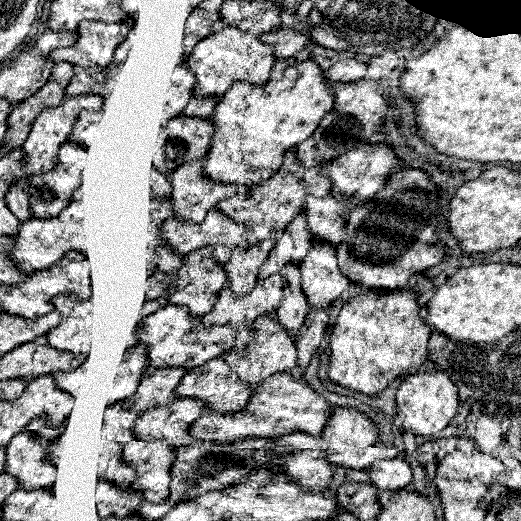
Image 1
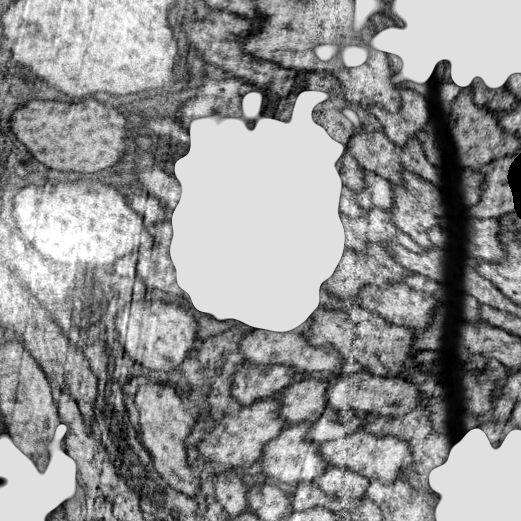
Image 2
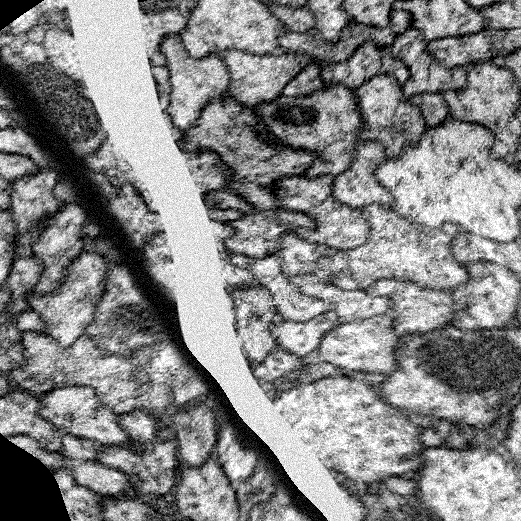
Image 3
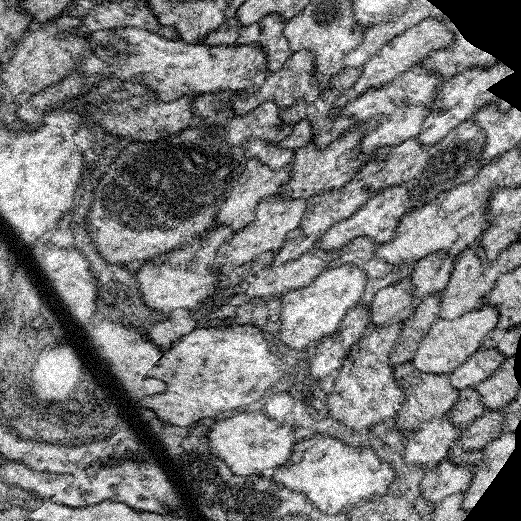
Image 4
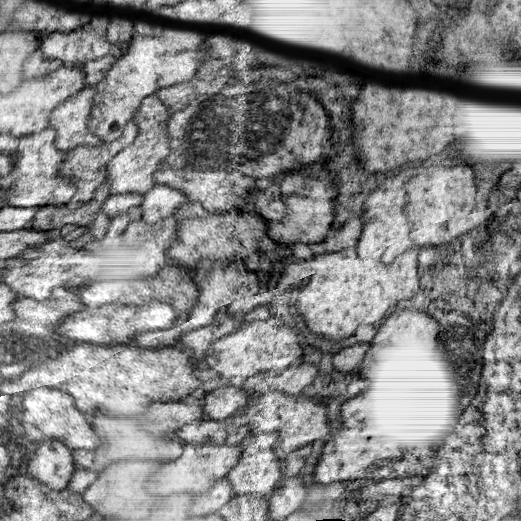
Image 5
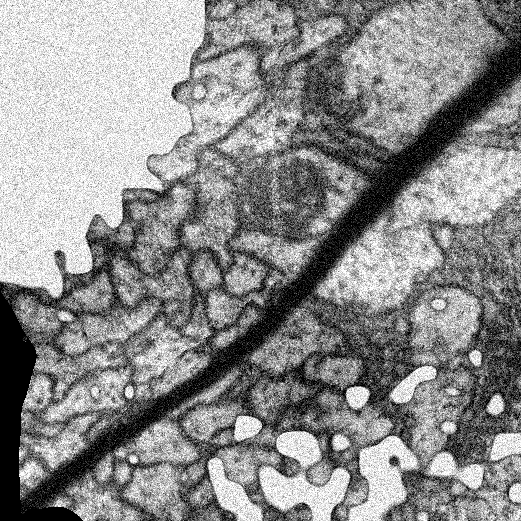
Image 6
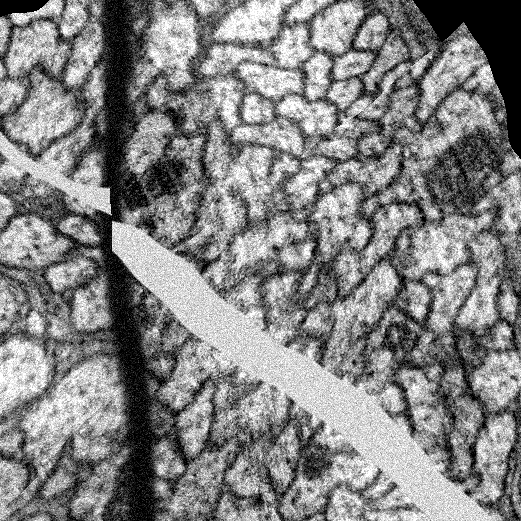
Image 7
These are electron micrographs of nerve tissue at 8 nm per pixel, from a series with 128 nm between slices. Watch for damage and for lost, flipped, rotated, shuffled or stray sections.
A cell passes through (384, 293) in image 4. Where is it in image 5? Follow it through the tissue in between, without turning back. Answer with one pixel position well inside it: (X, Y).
(222, 404)

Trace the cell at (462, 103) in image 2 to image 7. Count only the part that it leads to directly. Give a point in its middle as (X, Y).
(438, 336)

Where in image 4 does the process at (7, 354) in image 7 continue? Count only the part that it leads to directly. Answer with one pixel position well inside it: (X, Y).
(248, 443)

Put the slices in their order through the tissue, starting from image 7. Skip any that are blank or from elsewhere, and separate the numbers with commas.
7, 1, 3, 2, 6, 5, 4

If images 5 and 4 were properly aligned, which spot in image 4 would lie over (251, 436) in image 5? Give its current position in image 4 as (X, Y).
(379, 377)

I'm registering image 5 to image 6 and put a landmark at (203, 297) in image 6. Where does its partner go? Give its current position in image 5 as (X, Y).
(132, 214)

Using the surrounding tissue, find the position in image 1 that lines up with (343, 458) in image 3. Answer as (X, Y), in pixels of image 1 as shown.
(391, 370)

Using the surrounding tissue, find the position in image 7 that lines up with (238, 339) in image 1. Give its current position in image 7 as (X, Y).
(226, 265)

